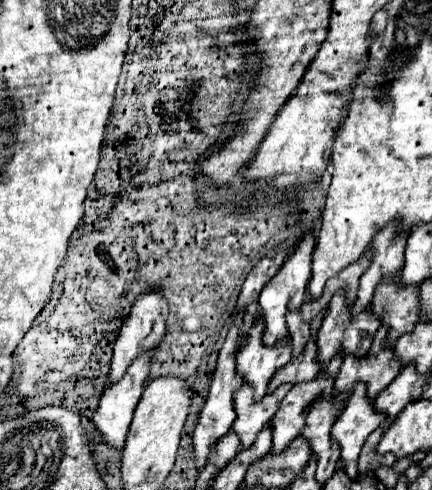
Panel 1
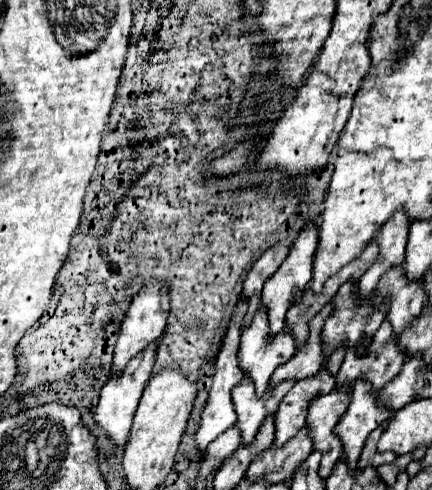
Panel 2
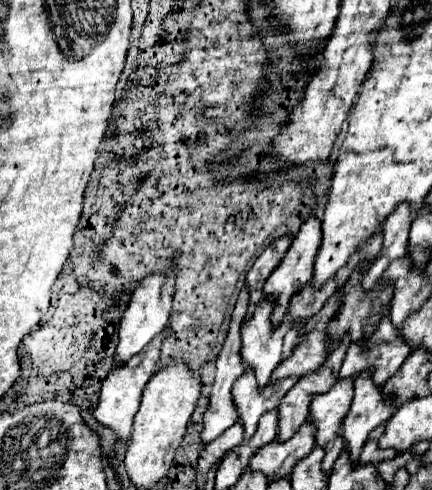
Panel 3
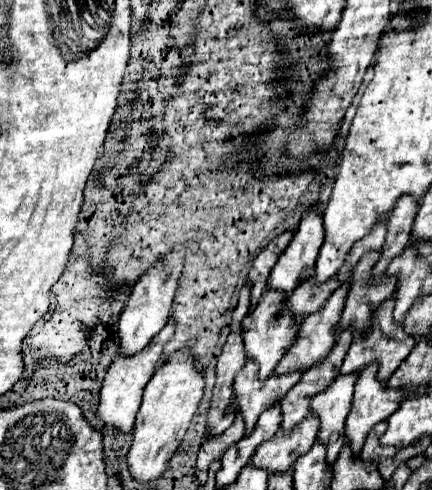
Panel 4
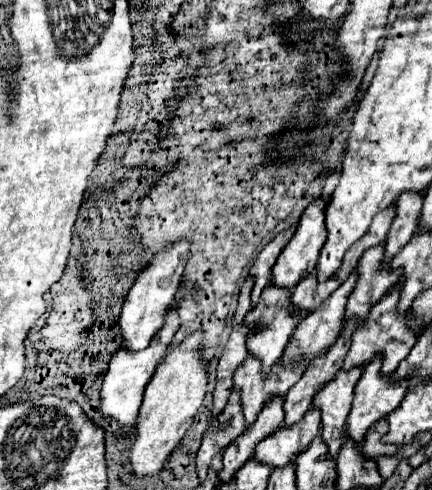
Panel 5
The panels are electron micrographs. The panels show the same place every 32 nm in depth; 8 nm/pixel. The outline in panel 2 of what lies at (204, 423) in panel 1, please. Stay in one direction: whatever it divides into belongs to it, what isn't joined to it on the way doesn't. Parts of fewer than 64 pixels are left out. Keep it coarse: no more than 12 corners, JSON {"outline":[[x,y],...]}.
{"outline":[[238,302],[216,360],[200,426],[198,458],[236,422],[232,388],[240,384],[236,352],[244,302]]}

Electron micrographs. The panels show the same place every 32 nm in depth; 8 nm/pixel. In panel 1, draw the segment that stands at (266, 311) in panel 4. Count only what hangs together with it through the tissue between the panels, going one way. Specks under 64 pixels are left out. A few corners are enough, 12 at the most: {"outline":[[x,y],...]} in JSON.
{"outline":[[260,320],[236,356],[236,372],[262,400],[276,370],[290,362],[290,342],[260,344]]}

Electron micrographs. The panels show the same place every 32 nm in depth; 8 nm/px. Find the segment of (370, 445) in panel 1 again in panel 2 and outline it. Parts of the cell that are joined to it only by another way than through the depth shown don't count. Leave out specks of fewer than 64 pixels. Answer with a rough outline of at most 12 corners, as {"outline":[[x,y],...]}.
{"outline":[[384,428],[368,436],[362,448],[358,468],[390,464],[396,460],[394,452],[376,452]]}

